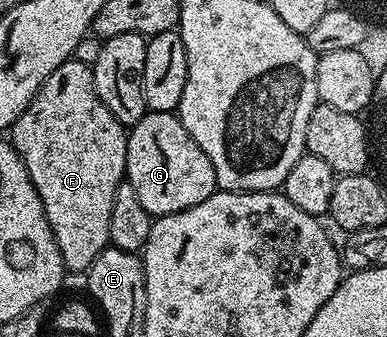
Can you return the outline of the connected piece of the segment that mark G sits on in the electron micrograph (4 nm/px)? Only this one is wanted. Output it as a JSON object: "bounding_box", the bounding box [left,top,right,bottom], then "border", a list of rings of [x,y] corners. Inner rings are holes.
{"bounding_box":[125,110,219,216],"border":[[[158,110],[145,113],[128,131],[125,178],[131,184],[131,188],[135,188],[135,196],[139,200],[139,204],[143,204],[143,208],[147,208],[150,216],[174,214],[191,208],[195,204],[203,204],[203,200],[207,200],[207,196],[217,193],[219,189],[215,168],[211,164],[207,152],[203,152],[203,148],[199,148],[199,144],[195,144],[195,140],[187,132],[187,128],[183,128],[180,117],[173,112],[164,114]]]}

